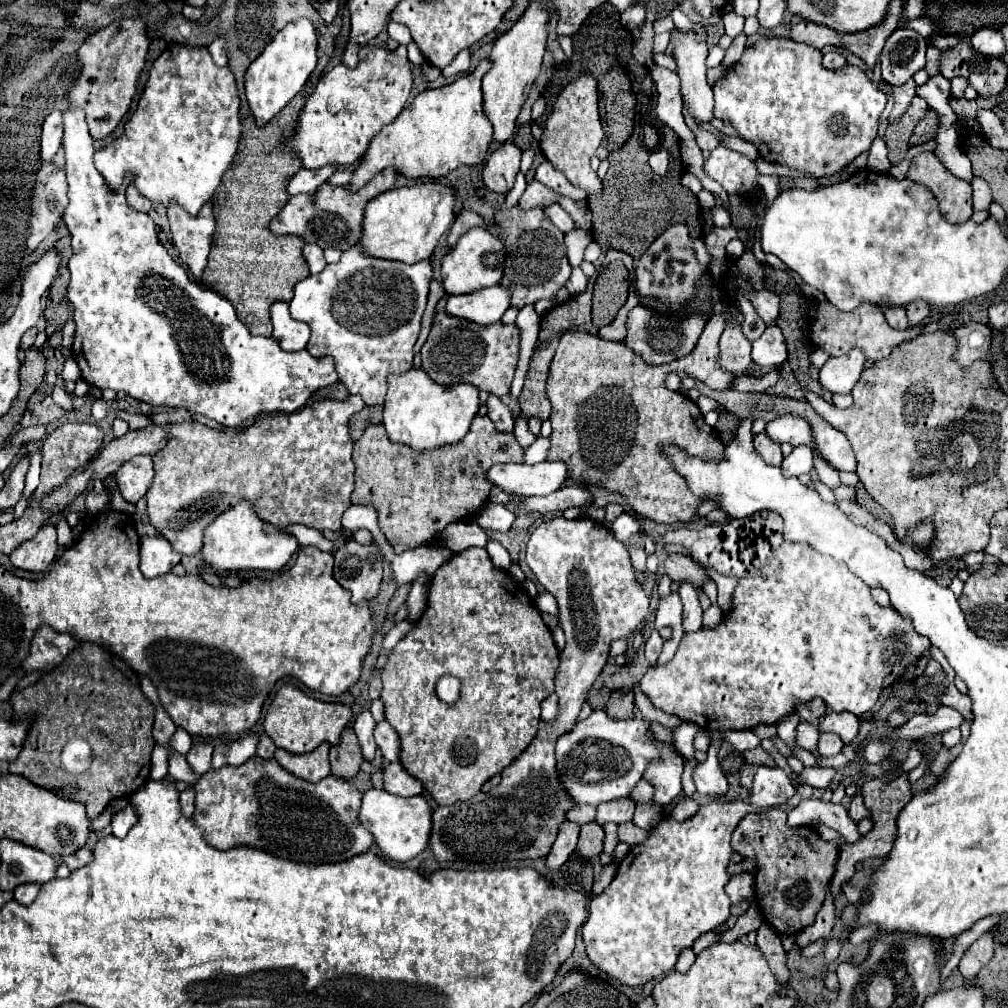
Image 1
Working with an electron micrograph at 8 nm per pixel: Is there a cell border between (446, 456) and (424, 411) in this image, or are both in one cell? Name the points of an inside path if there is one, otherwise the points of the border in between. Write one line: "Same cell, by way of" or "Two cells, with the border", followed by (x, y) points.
Two cells, with the border (397, 445), (408, 447), (410, 450), (420, 453), (426, 453), (441, 447), (455, 446), (457, 443), (463, 442), (473, 420)

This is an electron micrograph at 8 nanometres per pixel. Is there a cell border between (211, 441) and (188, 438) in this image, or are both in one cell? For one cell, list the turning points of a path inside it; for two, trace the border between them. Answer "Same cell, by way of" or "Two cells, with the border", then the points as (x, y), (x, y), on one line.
Same cell, by way of (199, 438)

